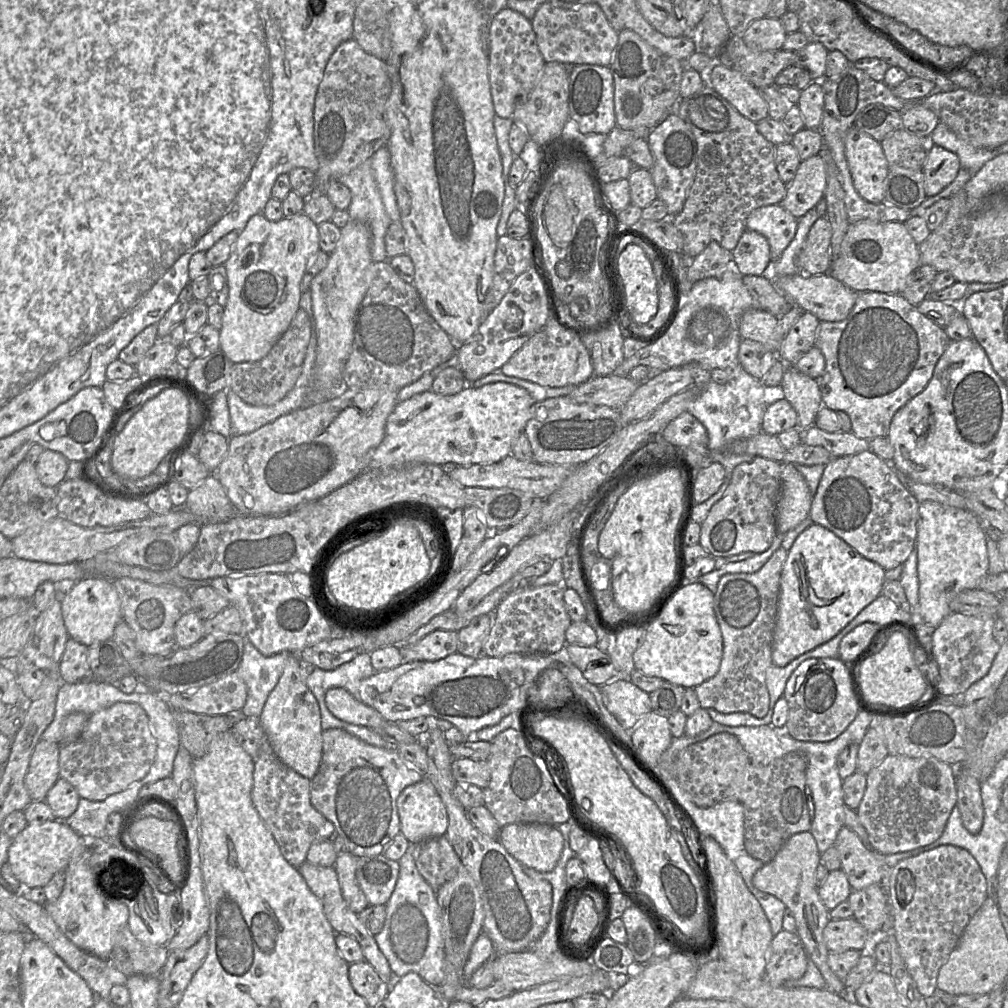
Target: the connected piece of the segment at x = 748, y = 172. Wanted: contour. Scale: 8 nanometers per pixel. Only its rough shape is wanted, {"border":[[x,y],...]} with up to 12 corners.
{"border":[[711,85],[672,113],[697,143],[682,211],[693,259],[733,251],[781,204],[776,146]]}

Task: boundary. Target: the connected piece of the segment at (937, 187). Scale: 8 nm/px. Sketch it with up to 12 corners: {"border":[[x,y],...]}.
{"border":[[933,145],[922,170],[926,197],[952,183],[957,154]]}

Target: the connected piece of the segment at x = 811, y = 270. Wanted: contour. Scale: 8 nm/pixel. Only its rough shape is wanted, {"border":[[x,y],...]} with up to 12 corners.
{"border":[[831,224],[812,225],[797,258],[801,273],[828,274]]}

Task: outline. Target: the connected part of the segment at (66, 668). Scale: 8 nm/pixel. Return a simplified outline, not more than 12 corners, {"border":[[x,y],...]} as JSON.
{"border":[[68,638],[58,665],[64,683],[90,674],[88,647]]}

